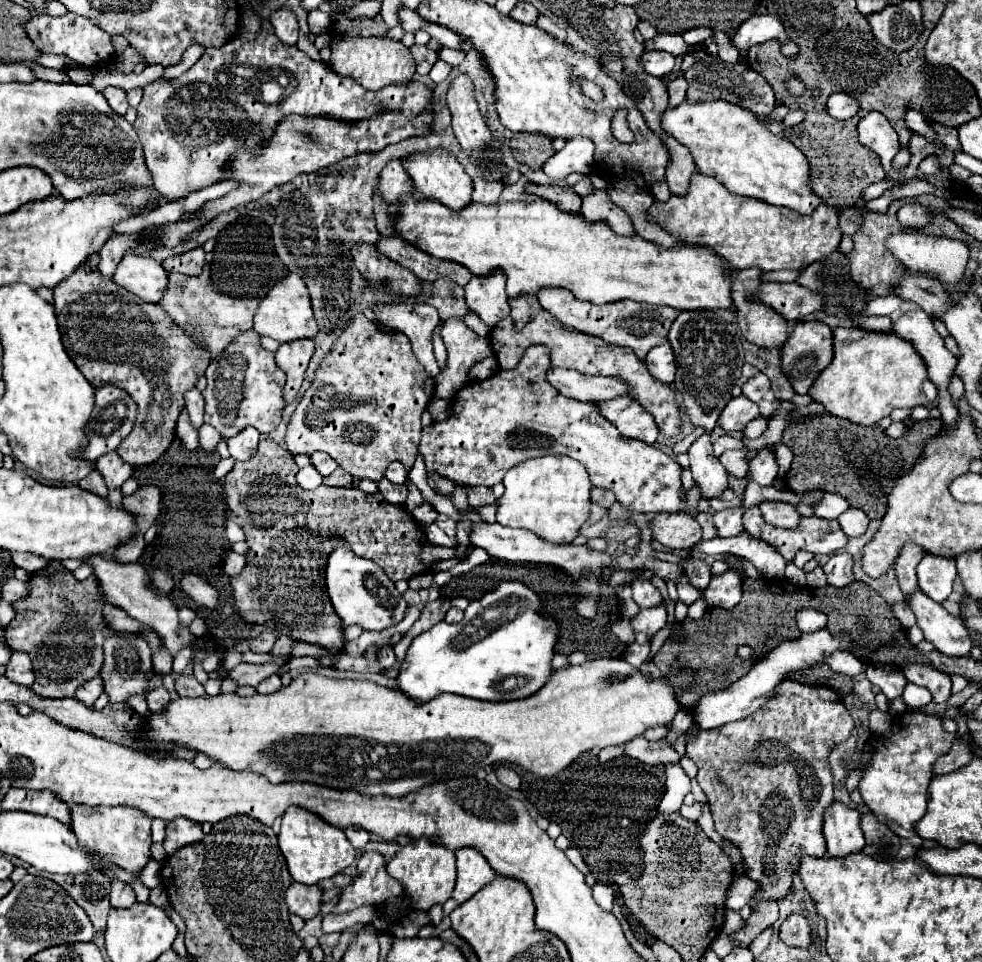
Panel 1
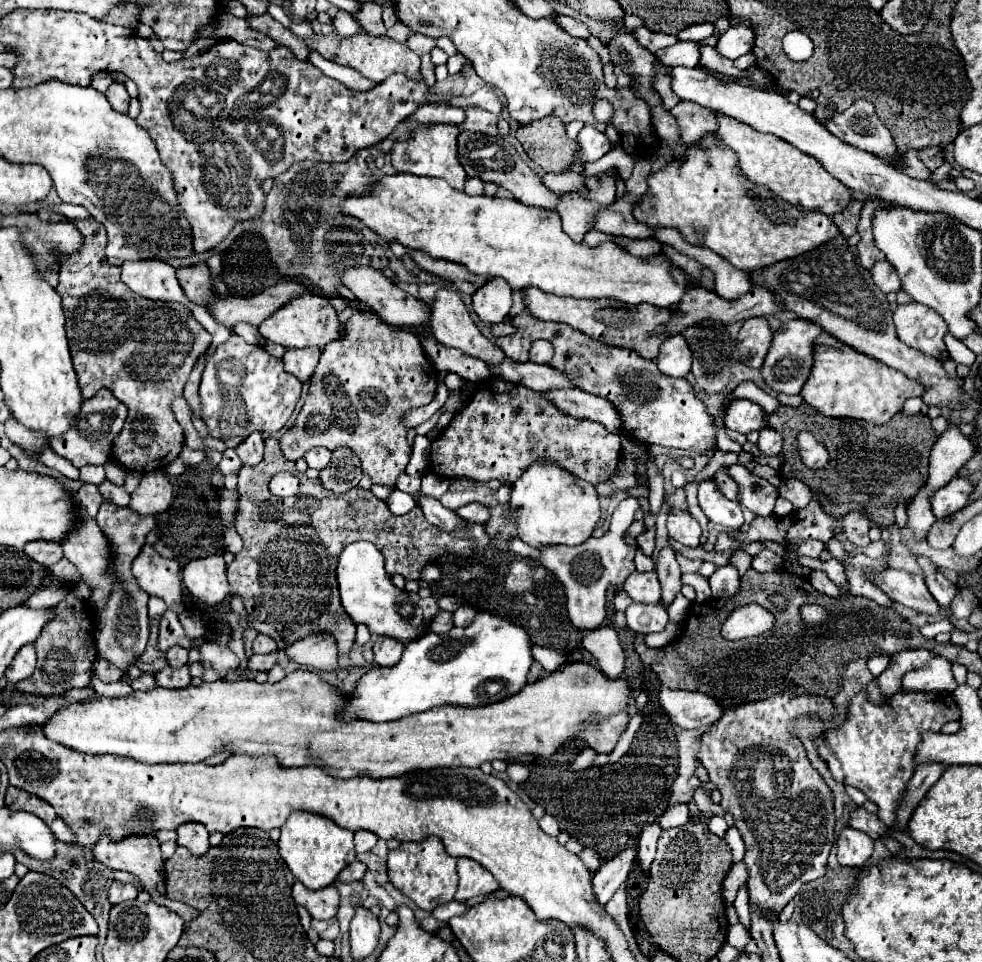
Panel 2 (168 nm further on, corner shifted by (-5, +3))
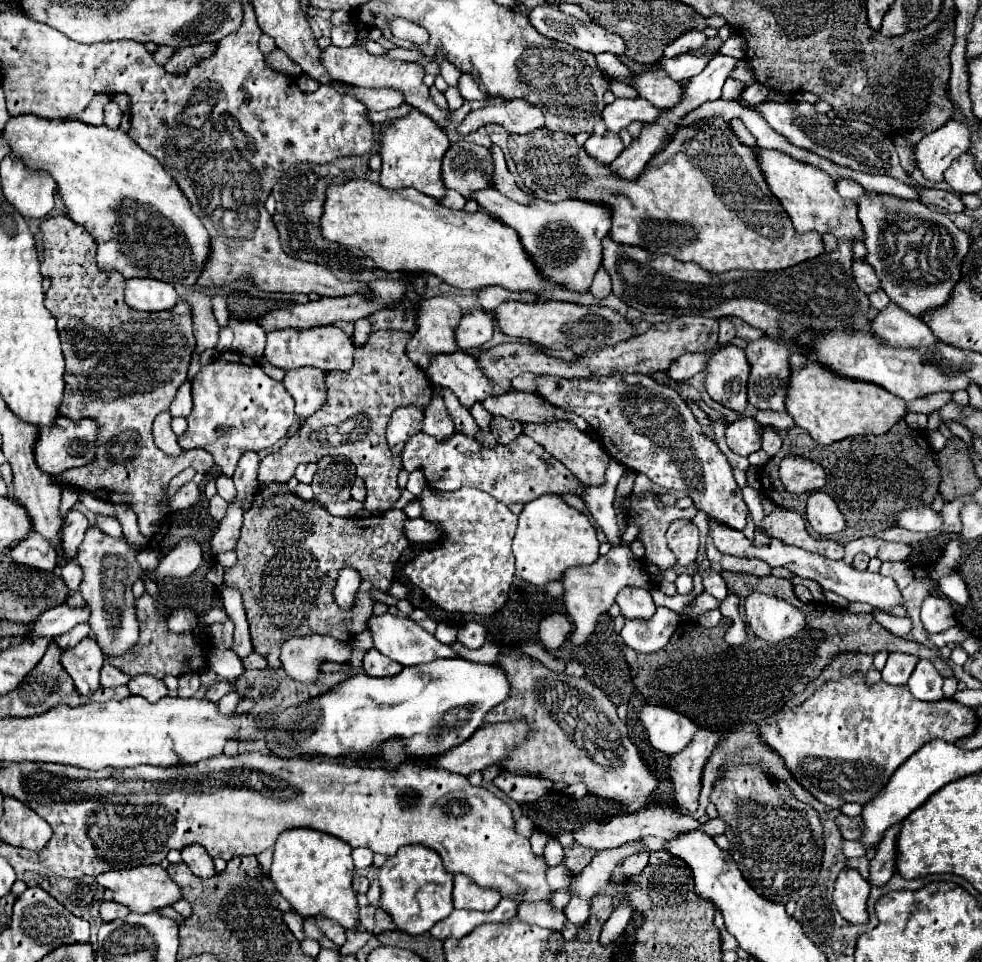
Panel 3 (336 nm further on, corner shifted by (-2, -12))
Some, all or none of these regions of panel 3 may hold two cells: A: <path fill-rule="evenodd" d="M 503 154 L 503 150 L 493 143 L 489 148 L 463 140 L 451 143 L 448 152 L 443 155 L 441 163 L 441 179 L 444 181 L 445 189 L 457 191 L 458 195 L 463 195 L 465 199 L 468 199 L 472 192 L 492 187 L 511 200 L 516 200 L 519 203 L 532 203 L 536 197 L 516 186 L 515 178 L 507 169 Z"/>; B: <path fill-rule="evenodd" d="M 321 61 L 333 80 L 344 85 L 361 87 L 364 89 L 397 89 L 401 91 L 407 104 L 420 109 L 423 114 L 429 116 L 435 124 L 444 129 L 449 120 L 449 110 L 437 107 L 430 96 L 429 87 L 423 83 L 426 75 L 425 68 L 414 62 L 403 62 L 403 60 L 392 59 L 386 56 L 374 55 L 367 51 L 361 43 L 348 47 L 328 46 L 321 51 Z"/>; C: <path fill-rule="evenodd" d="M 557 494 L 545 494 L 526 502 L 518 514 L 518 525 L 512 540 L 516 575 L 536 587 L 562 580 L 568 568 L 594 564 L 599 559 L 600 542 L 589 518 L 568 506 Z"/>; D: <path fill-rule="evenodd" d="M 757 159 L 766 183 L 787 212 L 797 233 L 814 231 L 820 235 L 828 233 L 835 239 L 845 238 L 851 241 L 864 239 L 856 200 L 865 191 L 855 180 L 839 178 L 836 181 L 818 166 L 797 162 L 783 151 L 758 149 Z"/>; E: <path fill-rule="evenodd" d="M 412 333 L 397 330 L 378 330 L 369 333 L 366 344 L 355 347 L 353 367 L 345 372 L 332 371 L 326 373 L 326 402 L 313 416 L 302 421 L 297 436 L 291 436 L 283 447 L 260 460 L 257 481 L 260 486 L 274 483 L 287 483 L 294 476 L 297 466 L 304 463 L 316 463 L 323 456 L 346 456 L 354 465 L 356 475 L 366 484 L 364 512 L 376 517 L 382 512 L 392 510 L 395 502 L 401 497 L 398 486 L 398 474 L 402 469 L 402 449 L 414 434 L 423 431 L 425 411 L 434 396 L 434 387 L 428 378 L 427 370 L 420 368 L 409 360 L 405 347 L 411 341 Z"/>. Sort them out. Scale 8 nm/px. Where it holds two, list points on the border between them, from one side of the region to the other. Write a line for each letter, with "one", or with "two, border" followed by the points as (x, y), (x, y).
A: two, border (488, 148), (491, 154), (492, 175), (490, 180), (492, 186)
B: one
C: one
D: two, border (836, 181), (836, 191), (841, 196), (855, 201)
E: two, border (427, 405), (400, 405), (388, 419), (384, 433), (386, 443), (388, 449), (400, 458)

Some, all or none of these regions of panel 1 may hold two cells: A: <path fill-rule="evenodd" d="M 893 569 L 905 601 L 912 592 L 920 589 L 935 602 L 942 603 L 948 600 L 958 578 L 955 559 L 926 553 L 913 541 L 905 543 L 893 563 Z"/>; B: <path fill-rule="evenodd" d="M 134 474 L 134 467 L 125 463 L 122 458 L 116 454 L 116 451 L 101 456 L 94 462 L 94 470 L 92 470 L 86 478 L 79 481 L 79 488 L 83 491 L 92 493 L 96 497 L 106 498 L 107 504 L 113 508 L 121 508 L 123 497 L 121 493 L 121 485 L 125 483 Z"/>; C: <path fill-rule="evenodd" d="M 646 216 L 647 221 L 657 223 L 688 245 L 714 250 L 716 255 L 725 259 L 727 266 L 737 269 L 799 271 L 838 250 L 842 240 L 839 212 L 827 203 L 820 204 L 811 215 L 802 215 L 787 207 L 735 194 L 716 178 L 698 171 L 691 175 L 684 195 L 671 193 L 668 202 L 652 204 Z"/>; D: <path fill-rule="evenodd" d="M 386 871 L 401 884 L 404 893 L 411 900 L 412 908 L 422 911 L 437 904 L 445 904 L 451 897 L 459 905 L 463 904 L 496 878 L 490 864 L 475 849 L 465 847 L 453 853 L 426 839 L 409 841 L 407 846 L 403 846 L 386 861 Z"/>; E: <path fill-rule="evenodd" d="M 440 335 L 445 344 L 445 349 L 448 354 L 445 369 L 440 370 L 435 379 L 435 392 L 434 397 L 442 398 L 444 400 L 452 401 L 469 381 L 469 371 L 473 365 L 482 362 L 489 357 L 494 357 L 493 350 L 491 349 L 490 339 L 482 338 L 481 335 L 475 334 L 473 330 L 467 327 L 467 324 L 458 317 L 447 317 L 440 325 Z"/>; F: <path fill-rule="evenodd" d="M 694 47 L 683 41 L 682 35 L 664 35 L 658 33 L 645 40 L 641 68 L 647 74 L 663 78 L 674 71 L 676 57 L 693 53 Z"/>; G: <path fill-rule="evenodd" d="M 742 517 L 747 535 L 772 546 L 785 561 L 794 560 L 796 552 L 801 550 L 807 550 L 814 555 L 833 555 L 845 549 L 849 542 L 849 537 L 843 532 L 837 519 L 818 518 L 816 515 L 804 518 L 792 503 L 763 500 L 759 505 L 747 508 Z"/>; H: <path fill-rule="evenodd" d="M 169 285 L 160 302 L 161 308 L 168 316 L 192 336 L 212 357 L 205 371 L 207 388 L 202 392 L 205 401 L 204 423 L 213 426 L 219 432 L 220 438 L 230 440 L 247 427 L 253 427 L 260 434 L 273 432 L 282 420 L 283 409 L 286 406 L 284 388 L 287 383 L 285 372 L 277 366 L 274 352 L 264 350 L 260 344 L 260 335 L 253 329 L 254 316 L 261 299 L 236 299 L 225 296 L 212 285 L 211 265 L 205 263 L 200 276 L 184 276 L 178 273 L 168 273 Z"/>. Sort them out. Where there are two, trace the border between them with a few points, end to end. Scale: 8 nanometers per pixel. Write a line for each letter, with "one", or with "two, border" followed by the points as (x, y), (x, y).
A: two, border (926, 553), (915, 569), (918, 588)
B: two, border (94, 468), (103, 478), (103, 483), (107, 489), (106, 497)
C: one
D: two, border (454, 853), (456, 877), (451, 892), (452, 896)
E: one
F: two, border (644, 51), (662, 50), (671, 53), (675, 57)
G: two, border (758, 505), (759, 514), (771, 525), (787, 528), (794, 527), (802, 517)
H: two, border (252, 329), (243, 331), (212, 359)

